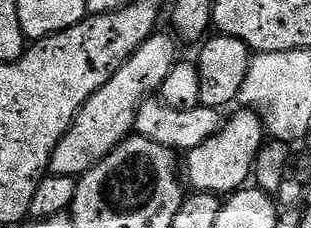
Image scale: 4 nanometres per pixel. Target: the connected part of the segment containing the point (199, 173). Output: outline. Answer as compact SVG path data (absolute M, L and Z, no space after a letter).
M240 109L232 120L221 126L220 132L200 147L187 152L182 163L186 183L193 192L227 197L243 188L253 178L256 158L266 142L263 119L251 109Z

